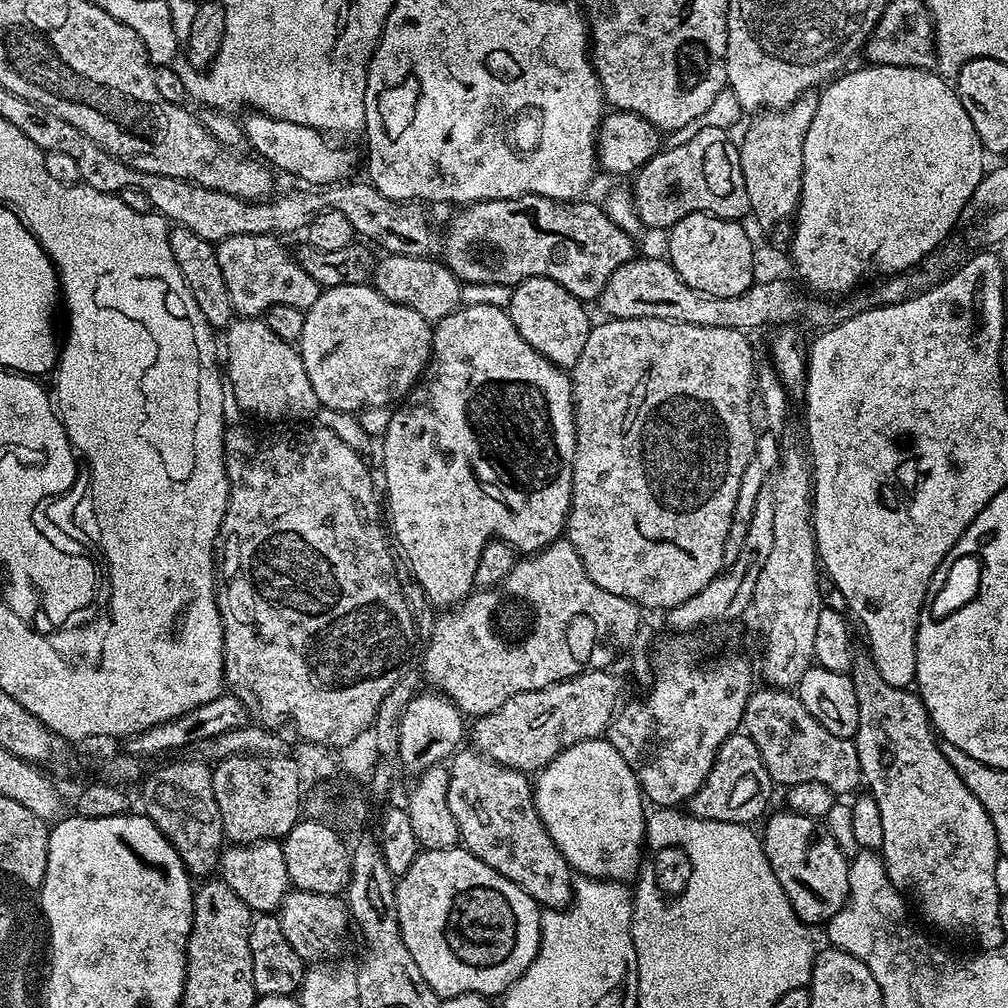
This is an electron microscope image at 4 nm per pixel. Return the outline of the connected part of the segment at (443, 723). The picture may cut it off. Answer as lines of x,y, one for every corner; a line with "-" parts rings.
428,690
425,696
416,696
405,706
395,735
399,739
399,767
419,774
434,764
444,764
461,747
460,739
466,736
466,716
447,696

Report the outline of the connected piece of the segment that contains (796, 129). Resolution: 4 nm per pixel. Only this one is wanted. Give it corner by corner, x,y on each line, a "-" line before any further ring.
809,90
797,98
794,103
785,108
764,110
753,115
744,132
744,141
739,141
740,161
742,162
742,178
746,178
746,198
751,215
757,216
765,226
784,222
795,213
800,203
800,187
802,186
802,170
804,169
804,143
810,130
810,122
814,122
816,113
815,91

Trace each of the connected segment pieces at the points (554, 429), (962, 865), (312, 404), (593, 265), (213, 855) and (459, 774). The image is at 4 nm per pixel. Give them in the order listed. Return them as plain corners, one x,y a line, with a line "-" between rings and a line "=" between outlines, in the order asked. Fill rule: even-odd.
472,304
435,321
432,329
431,359
422,379
393,411
389,428
382,437
384,443
384,480
388,483
386,512
392,515
390,532
404,551
403,559
412,570
412,577
422,586
433,606
455,606
473,591
479,556
488,541
502,539
520,554
539,552
541,548
561,539
566,528
568,507
572,501
572,463
576,449
576,416
572,412
572,381
569,373
540,356
518,334
514,322
501,305
-
500,484
520,484
520,489
500,489
=
860,646
853,647
852,664
849,668
848,675
851,678
851,684
854,686
854,694
857,695
858,703
858,730
854,737
854,743
858,750
860,774
866,788
868,784
867,791
874,798
874,802
878,802
878,810
882,810
882,842
884,843
882,859
890,882
901,894
911,901
914,908
914,903
916,903
917,910
934,927
941,928
942,931
949,932
952,936
969,936
977,944
977,949
999,949
1001,947
999,944
1003,940
1006,940
1006,933
1002,930
1002,922
1000,921
1000,898
1002,894
998,890
998,886
994,886
994,862
998,855
998,849
996,846
994,826
990,822
990,818
986,814
982,802
978,802
978,798
974,798
974,794
970,794
970,790
966,790
966,782
962,782
962,778
958,778
954,766
950,766
950,762
946,762
946,758
942,754
940,744
931,725
931,720
928,717
928,711
925,710
925,706
917,693
909,689
890,686
882,678
881,674
878,673
877,664
873,662
871,651
864,646
861,646
861,648
=
236,318
228,325
226,331
223,333
224,344
228,347
228,372
226,368
226,380
230,385
230,396
236,399
236,404
244,412
253,412
256,416
261,416
264,420
288,420
284,422
308,422
316,410
321,407
318,398
315,396
314,388
310,384
310,378
307,377
306,368
303,365
303,358
301,358
299,351
289,341
283,340
270,328
268,323
263,318
=
531,192
505,200
478,200
457,212
460,213
448,224
448,237
442,240
442,260
464,284
498,283
501,286
515,286
535,276
545,276
570,290
570,294
579,300
591,302
599,297
616,267
634,256
633,237
627,236
599,203
591,204
588,198
557,202
=
203,759
176,760
173,764
164,764
156,768
152,773
143,777
140,788
140,800
144,803
143,815
160,833
174,846
178,858
193,877
208,878
217,871
220,854
226,844
224,827
222,826
222,814
218,810
218,802
214,798
212,789
212,768
=
457,751
447,765
446,802
450,802
450,814
454,814
454,822
458,822
460,844
479,860
486,862
490,870
502,874
502,878
510,878
514,886
526,890
526,894
530,894
530,898
534,898
541,909
559,910
568,907
572,903
574,873
558,846
554,846
536,812
536,803
532,798
533,781
518,769
502,766
478,751
464,751

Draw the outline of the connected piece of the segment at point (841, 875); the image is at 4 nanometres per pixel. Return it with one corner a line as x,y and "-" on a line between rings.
791,810
783,811
767,817
768,825
764,832
762,831
764,853
798,919
808,926
823,925
838,912
848,897
849,857
844,856
842,850
838,850
834,838
830,838
828,829
820,820
811,820
810,817

